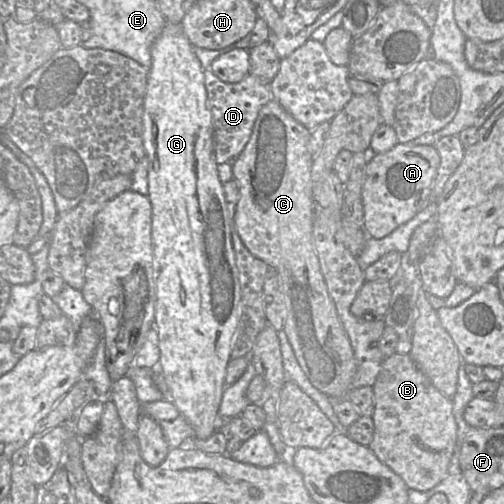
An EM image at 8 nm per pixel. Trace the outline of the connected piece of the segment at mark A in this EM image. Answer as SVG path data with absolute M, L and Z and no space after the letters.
M397 143L389 151L376 154L367 163L361 200L364 207L364 230L368 237L386 237L430 203L430 190L439 164L440 156L435 146L411 143Z

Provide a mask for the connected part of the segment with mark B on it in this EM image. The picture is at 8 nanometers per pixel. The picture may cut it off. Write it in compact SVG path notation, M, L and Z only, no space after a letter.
M394 352L383 361L373 385L374 423L373 438L368 447L377 458L399 475L409 489L429 491L448 474L448 468L457 444L457 422L453 414L453 403L437 390L426 375L418 368L409 354Z

